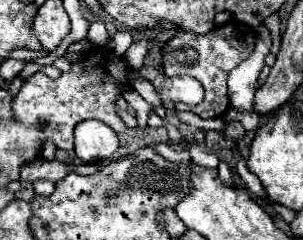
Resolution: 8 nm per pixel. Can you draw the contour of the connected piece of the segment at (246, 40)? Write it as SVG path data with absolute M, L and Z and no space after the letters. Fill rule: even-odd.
M237 20L213 28L207 34L191 34L191 32L177 32L165 46L161 48L161 62L165 76L177 76L177 74L189 74L197 78L205 88L205 98L197 106L187 106L183 102L175 104L175 110L189 110L195 112L199 118L219 118L227 112L227 74L241 64L245 58L249 58L255 44L255 32L247 28L245 24L239 24Z

